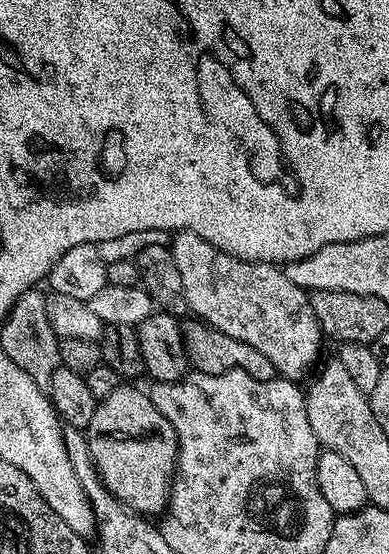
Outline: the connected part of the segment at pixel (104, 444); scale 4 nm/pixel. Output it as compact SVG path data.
M119 383L108 398L98 401L96 414L84 430L86 445L106 489L131 513L154 518L150 516L157 517L168 508L170 485L178 466L178 435L143 389L141 392L126 384Z

